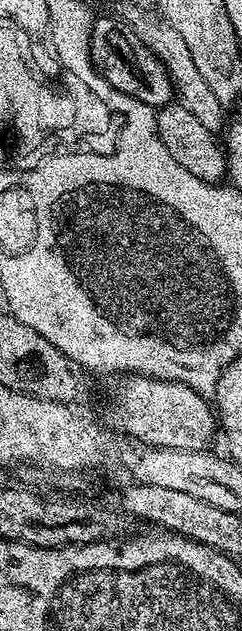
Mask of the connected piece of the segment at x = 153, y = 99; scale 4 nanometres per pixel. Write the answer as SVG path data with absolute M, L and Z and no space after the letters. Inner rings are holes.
M94 16L90 31L90 61L99 74L116 90L144 102L155 110L175 99L174 83L166 67L148 50L125 19L114 16Z

